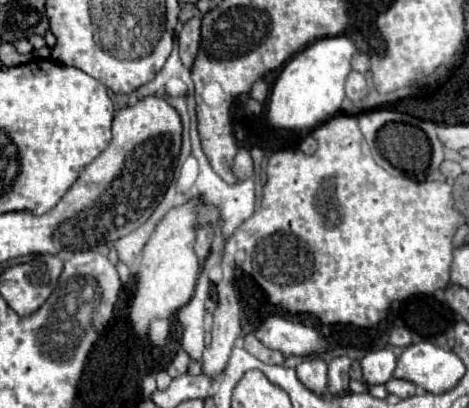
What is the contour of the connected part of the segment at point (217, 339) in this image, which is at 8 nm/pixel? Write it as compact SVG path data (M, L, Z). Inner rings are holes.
M231 280L221 282L217 286L217 298L219 298L217 300L219 306L213 314L213 320L215 320L213 340L211 340L211 346L205 348L203 352L203 374L209 374L211 378L217 378L219 372L225 368L231 348L241 334L241 326L239 326L241 308Z

